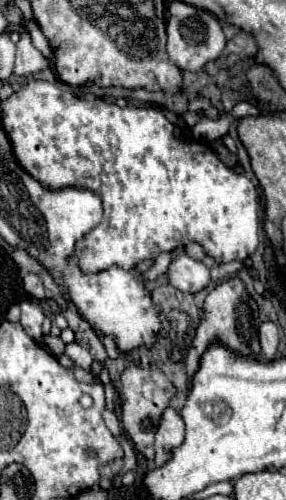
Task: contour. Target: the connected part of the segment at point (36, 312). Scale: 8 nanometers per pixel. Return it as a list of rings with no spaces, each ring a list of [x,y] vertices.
[[[21,301],[19,307],[21,307],[21,319],[19,319],[19,323],[29,333],[29,337],[33,337],[35,341],[41,341],[41,337],[43,337],[41,325],[43,325],[43,319],[45,319],[43,311],[37,305],[29,303],[29,301]]]

